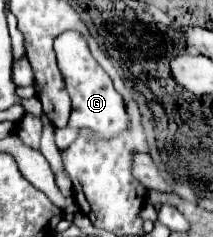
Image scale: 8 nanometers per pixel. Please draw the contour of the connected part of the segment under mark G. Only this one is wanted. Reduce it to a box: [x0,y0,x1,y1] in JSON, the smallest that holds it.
[55,32,129,150]

